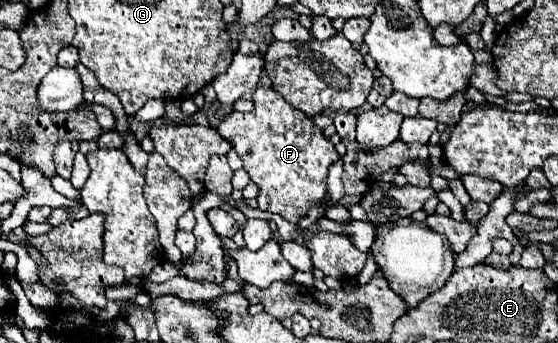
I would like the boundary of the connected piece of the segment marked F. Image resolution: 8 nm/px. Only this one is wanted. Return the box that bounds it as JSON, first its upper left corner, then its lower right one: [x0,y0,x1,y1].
[218,88,338,224]

